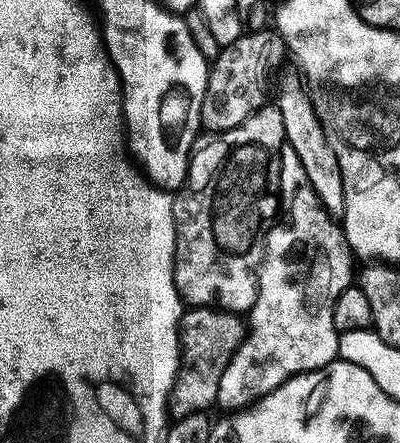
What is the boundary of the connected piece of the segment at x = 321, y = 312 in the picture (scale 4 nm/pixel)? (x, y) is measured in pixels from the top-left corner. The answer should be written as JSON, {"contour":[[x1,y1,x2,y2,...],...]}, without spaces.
{"contour":[[305,175,293,177,290,181,288,178,284,182,279,205,283,212,265,235,265,257,261,260,257,275,257,298,247,314,245,338,235,351,231,363,227,363,223,379,219,379,217,405,225,408,225,411,239,411,248,407,282,385,287,378,324,369,332,361,338,360,339,334,335,327,335,303,339,295,343,295,343,291,354,284,355,254,349,248,344,228,324,208]]}

